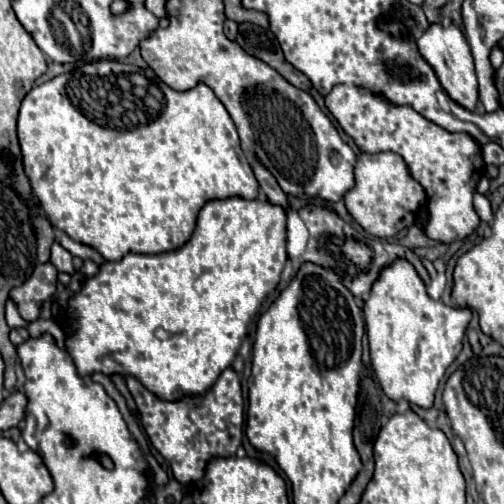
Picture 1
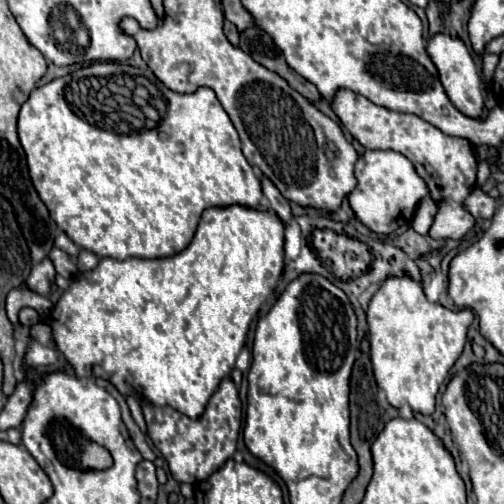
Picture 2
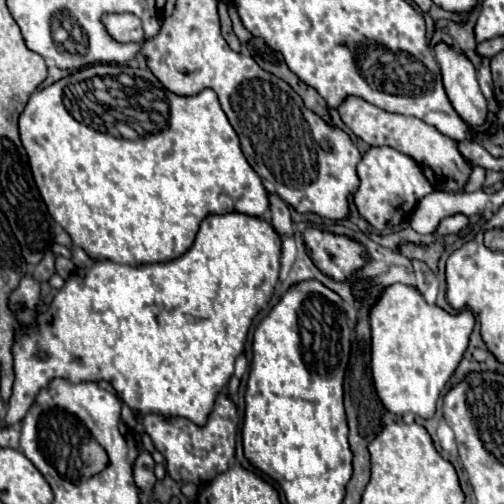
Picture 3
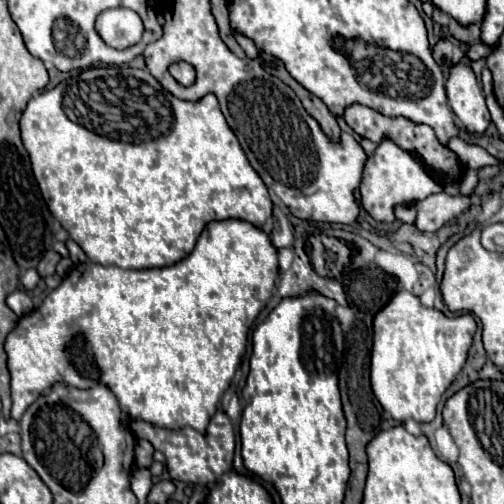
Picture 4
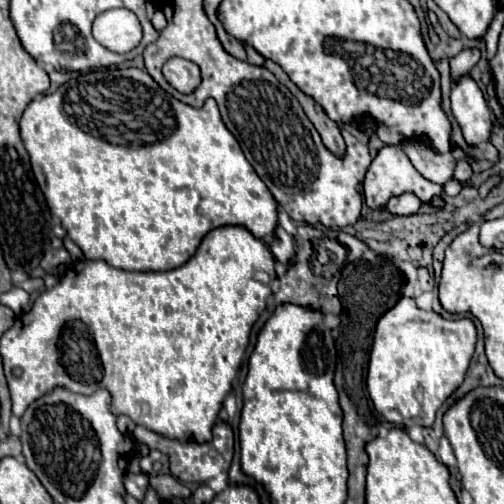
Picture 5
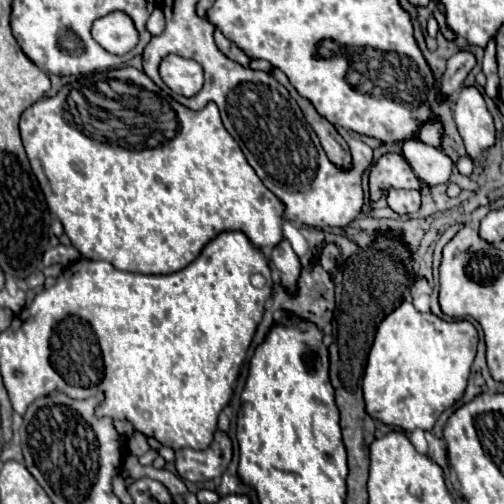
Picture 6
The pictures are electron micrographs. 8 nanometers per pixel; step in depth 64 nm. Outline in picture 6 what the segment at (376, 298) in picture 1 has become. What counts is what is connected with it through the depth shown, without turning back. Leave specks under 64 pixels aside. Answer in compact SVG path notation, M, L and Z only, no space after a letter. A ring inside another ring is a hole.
M402 302L378 326L374 344L368 354L364 380L362 380L366 412L374 420L380 420L382 424L388 426L398 426L404 432L412 432L416 428L432 430L438 416L464 396L470 376L470 366L476 356L476 346L478 346L478 334L468 320L446 322L442 318L436 318L432 312L422 314L410 302Z

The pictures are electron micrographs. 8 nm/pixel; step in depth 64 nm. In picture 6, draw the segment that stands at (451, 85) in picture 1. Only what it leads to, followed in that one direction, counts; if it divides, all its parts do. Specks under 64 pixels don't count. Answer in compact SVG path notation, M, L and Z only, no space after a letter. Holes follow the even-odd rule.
M462 88L454 104L454 120L458 132L464 140L466 152L472 160L484 156L496 142L496 130L492 114L486 108L486 102L478 88Z

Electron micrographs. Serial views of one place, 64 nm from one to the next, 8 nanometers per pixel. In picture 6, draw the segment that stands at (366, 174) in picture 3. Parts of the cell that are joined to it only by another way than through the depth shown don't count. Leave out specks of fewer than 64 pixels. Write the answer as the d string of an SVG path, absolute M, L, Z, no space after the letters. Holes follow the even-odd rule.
M384 154L370 172L370 198L378 200L386 196L388 188L422 188L410 164L400 154Z

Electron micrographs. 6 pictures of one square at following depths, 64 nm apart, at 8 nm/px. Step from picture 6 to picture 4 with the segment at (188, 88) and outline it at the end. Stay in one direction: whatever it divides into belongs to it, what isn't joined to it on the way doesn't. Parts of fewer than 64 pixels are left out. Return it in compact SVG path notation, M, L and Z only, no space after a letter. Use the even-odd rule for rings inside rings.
M174 62L170 64L168 72L180 86L192 86L196 82L196 70L188 62Z

